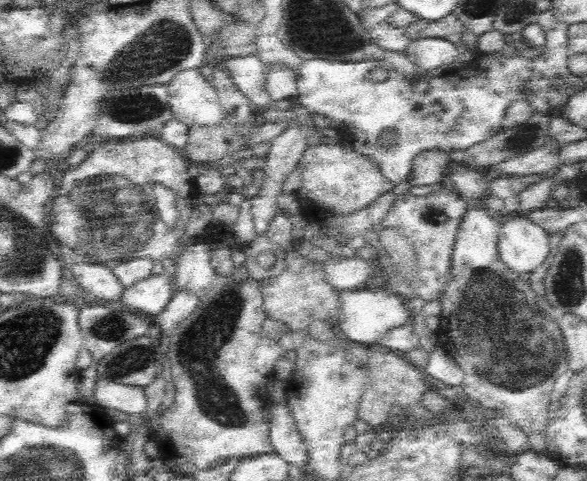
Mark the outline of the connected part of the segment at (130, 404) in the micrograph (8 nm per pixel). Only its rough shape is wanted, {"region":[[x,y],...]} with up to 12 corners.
{"region":[[96,378],[94,402],[102,408],[142,414],[144,388]]}

